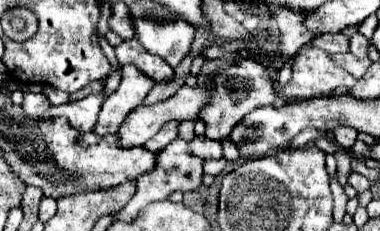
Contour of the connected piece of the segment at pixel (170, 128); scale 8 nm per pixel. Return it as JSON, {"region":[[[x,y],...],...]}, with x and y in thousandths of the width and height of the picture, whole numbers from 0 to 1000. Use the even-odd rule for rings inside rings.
{"region":[[[439,528],[439,537],[429,537],[424,563],[418,563],[418,580],[408,580],[408,597],[387,606],[376,623],[376,641],[418,658],[429,632],[439,632],[455,606],[466,606],[466,545],[471,545],[471,528]]]}

